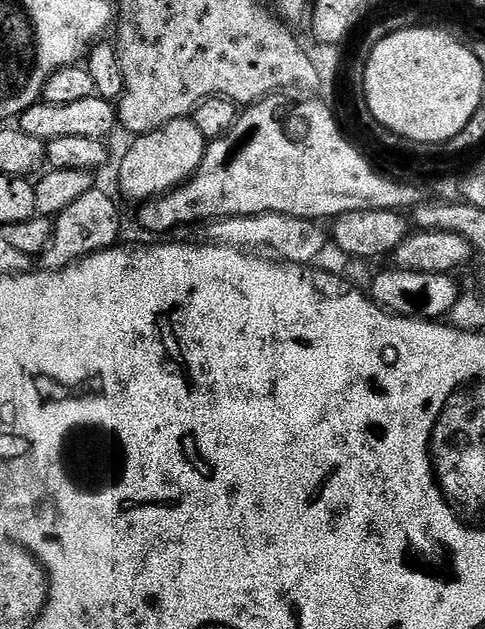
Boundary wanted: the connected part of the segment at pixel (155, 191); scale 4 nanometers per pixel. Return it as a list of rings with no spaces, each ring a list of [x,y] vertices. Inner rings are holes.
[[[191,118],[166,122],[158,130],[131,141],[118,166],[118,186],[128,198],[143,202],[179,187],[196,172],[205,156],[206,141]]]

